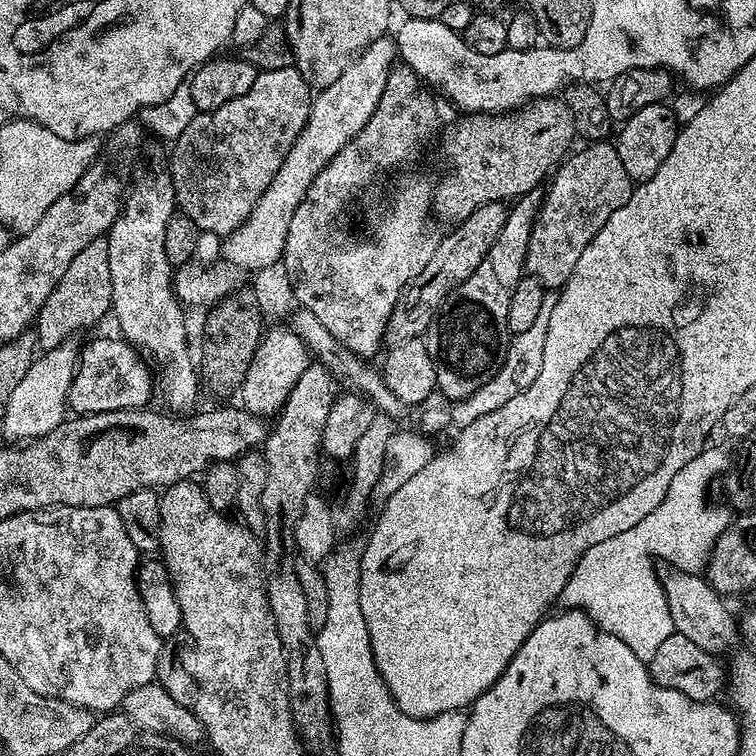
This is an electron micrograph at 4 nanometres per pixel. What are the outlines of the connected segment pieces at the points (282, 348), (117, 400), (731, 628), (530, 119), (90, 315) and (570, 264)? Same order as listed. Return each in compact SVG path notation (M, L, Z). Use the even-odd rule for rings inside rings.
M269 327L260 338L258 350L254 350L254 358L250 362L250 370L246 370L246 378L238 389L239 403L250 414L272 418L284 407L290 390L294 390L294 382L302 378L302 372L310 363L307 344L291 327Z
M104 336L101 340L92 340L85 348L79 349L76 373L68 391L67 407L73 413L143 408L149 403L152 392L154 396L154 372L149 361L127 340L115 339Z
M668 570L668 573L663 573L662 583L664 586L664 593L666 594L666 602L670 606L670 616L672 618L672 621L674 622L676 631L682 633L682 635L686 638L690 638L690 642L694 642L694 646L702 646L702 650L706 650L707 652L711 652L713 654L721 654L720 652L730 651L731 648L735 646L736 640L738 644L738 641L741 639L741 635L738 627L737 617L732 617L731 610L728 609L726 605L724 605L727 604L725 597L721 596L720 593L714 591L714 589L712 589L712 585L708 583L707 579L705 579L703 575L694 572L678 572L675 570Z
M560 98L529 100L511 112L461 117L457 124L443 129L444 156L452 169L440 184L438 180L432 194L435 215L441 221L449 220L452 226L470 218L486 202L508 198L504 196L519 198L537 191L549 173L569 155L572 139L578 136L574 115Z
M101 238L90 242L90 246L77 254L74 262L70 262L70 266L66 266L66 274L62 274L62 278L58 278L58 286L54 286L54 290L50 290L50 298L46 298L46 302L42 306L42 310L37 314L34 321L34 331L41 349L47 350L56 348L59 344L67 344L79 332L84 332L87 328L92 328L105 315L109 315L112 307L112 287L110 286L110 246L107 239Z
M592 142L584 147L588 148L573 151L551 173L546 184L548 193L543 193L540 212L530 234L524 266L527 275L538 277L548 290L563 288L570 274L574 274L574 266L578 266L578 258L582 258L586 246L594 242L594 234L606 226L614 210L626 206L634 187L615 143Z

